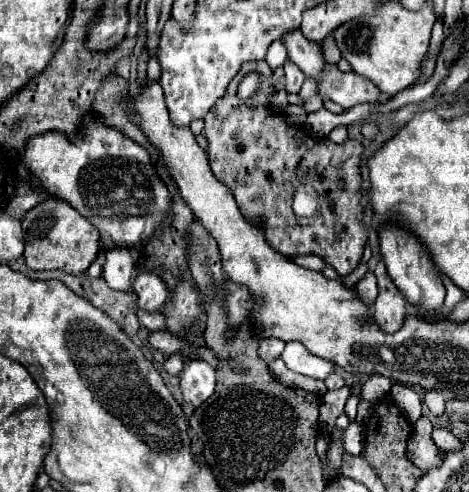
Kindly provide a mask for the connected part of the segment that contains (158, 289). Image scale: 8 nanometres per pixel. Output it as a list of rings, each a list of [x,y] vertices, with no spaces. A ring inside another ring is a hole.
[[[143,272],[133,282],[133,290],[137,294],[137,308],[143,312],[161,312],[165,308],[165,302],[169,300],[169,290],[161,282],[159,276]]]

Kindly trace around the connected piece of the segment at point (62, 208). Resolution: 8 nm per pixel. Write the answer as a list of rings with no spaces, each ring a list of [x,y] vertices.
[[[47,198],[31,208],[21,220],[25,232],[25,264],[29,270],[63,270],[67,274],[81,274],[89,268],[99,252],[99,230],[83,218],[67,202]]]

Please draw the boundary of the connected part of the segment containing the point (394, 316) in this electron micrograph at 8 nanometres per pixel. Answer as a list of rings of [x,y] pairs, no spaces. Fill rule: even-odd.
[[[377,262],[375,266],[375,276],[377,276],[377,286],[379,286],[379,296],[375,304],[371,306],[373,310],[373,322],[383,330],[383,332],[397,332],[407,316],[407,304],[403,296],[399,296],[399,290],[395,288],[393,280],[387,276],[385,264]]]

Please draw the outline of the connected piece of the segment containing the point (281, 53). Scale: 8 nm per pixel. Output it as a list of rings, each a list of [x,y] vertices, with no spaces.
[[[275,40],[275,42],[269,46],[269,50],[267,50],[265,62],[269,62],[269,66],[275,70],[275,68],[283,66],[285,60],[287,60],[287,50],[285,50],[285,46],[283,46],[279,40]]]

